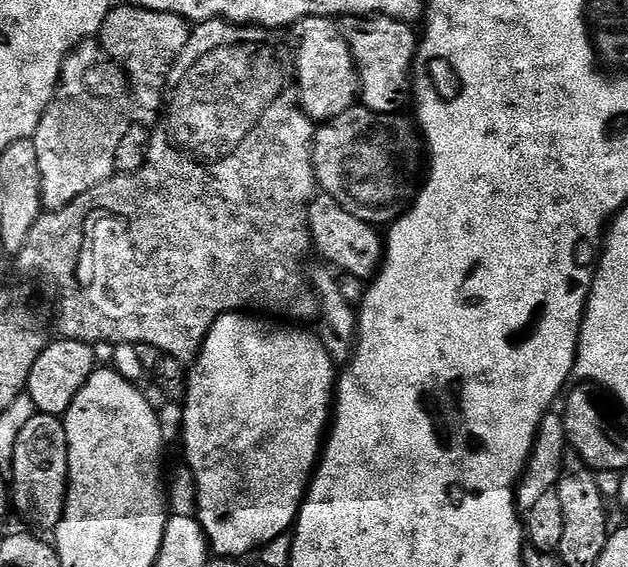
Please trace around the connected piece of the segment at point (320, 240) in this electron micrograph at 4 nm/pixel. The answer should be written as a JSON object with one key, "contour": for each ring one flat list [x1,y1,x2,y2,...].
{"contour":[[314,195,309,206,309,232,312,247,322,256,318,256,322,261,328,262,334,269,342,268,347,275,358,276,361,280,376,277,385,254,382,233,377,233,380,231,366,220,355,218,355,214,348,212,335,198]]}

